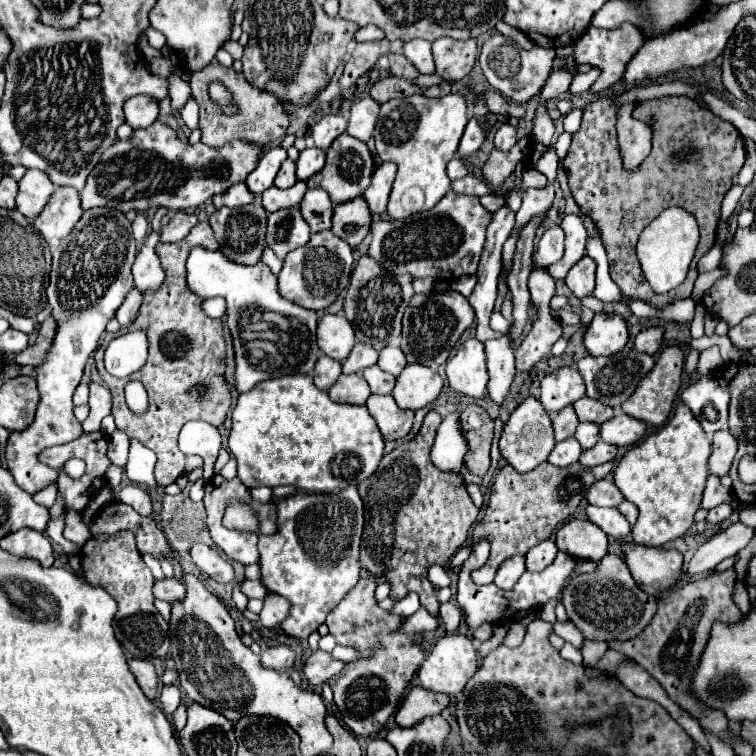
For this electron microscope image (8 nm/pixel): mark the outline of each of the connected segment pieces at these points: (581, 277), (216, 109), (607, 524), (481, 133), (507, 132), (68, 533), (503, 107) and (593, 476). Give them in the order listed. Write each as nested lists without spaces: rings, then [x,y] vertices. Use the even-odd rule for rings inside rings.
[[[585,256],[569,270],[569,290],[577,298],[593,296],[595,290],[595,262]]]
[[[215,60],[213,64],[209,64],[209,68],[193,72],[189,76],[189,86],[193,90],[193,98],[197,100],[199,112],[201,112],[199,128],[203,132],[203,136],[201,136],[203,144],[207,144],[211,148],[221,148],[229,140],[245,140],[245,142],[251,142],[255,146],[267,148],[269,144],[275,144],[279,138],[285,136],[285,130],[289,126],[289,118],[287,118],[285,108],[279,104],[279,100],[273,94],[261,92],[261,90],[249,86],[241,72],[235,72],[233,68],[225,68]],[[215,80],[221,82],[231,92],[231,100],[237,106],[235,114],[229,116],[229,114],[221,112],[221,106],[209,96],[209,84]]]
[[[587,506],[587,518],[601,526],[603,532],[607,532],[607,536],[611,538],[625,538],[631,532],[629,522],[625,520],[625,516],[621,516],[621,512],[617,508],[601,508],[601,506]]]
[[[471,118],[467,122],[467,128],[465,128],[461,144],[459,144],[459,156],[471,156],[475,150],[481,148],[485,138],[487,138],[487,134],[485,134],[485,120]]]
[[[503,124],[494,135],[494,148],[507,152],[517,144],[517,136],[515,136],[515,128],[511,124]]]
[[[67,510],[65,512],[65,530],[63,530],[63,536],[75,544],[85,544],[85,540],[91,538],[91,532],[89,528],[83,524],[81,520],[81,512],[77,510]]]
[[[487,90],[487,92],[479,92],[475,94],[475,98],[485,98],[487,102],[487,108],[493,112],[493,114],[503,114],[503,116],[517,116],[517,118],[523,118],[525,114],[525,108],[519,106],[519,104],[509,104],[503,100],[503,96],[495,90]]]
[[[543,462],[527,474],[519,474],[509,464],[503,466],[493,482],[483,520],[473,530],[473,540],[481,538],[491,540],[489,560],[485,562],[485,566],[471,572],[473,582],[475,584],[493,582],[493,576],[505,558],[513,554],[527,554],[527,550],[547,540],[553,534],[553,530],[565,520],[569,520],[569,516],[577,510],[587,488],[593,482],[607,478],[611,472],[613,472],[613,462],[605,462],[593,468],[585,468],[579,462],[567,468],[557,468],[549,462]]]

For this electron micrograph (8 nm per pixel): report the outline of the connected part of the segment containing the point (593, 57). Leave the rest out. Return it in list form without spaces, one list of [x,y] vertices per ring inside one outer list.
[[[623,22],[615,30],[605,30],[605,28],[591,26],[585,32],[585,36],[581,36],[575,42],[575,46],[573,46],[573,58],[575,58],[575,64],[591,64],[593,68],[599,68],[601,70],[599,78],[591,86],[591,90],[595,94],[599,94],[599,92],[603,92],[605,88],[609,88],[613,82],[617,82],[625,74],[625,66],[629,64],[629,60],[635,56],[635,52],[641,46],[643,46],[641,30],[635,24],[631,24],[631,22]]]

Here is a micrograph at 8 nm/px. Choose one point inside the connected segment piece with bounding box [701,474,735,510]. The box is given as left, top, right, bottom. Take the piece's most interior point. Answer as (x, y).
(714, 494)

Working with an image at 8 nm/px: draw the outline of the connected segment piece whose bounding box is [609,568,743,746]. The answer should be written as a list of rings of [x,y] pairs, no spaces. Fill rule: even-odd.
[[[727,568],[723,572],[709,572],[703,578],[675,586],[663,596],[657,596],[657,612],[649,622],[649,628],[645,628],[645,632],[641,632],[633,640],[609,644],[609,648],[613,650],[637,658],[637,664],[641,664],[665,688],[665,692],[675,704],[679,704],[683,710],[695,716],[701,728],[709,730],[729,746],[733,746],[733,740],[731,736],[727,736],[729,728],[727,728],[725,714],[709,710],[707,706],[697,704],[697,700],[693,700],[689,692],[689,676],[693,676],[693,668],[697,668],[697,660],[709,640],[711,624],[715,620],[737,622],[743,618],[739,606],[733,600],[733,588],[737,582],[737,574],[733,570],[735,568]]]

